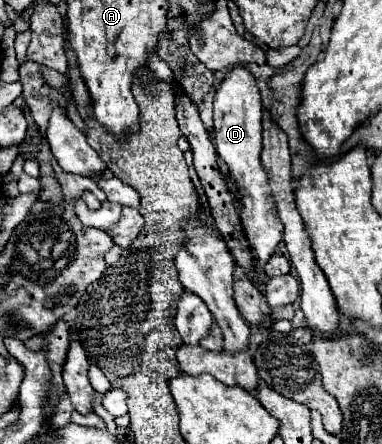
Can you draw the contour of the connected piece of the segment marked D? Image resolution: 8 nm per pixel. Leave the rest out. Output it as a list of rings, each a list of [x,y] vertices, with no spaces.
[[[232,67],[226,77],[222,79],[216,95],[214,95],[214,145],[218,157],[228,165],[230,175],[236,179],[240,193],[242,193],[242,211],[240,219],[244,223],[244,231],[248,241],[252,243],[252,253],[256,255],[256,271],[262,281],[268,277],[264,275],[262,267],[282,241],[284,227],[276,215],[274,201],[270,197],[270,185],[266,171],[260,161],[262,153],[262,99],[256,85],[254,75],[248,67]]]

